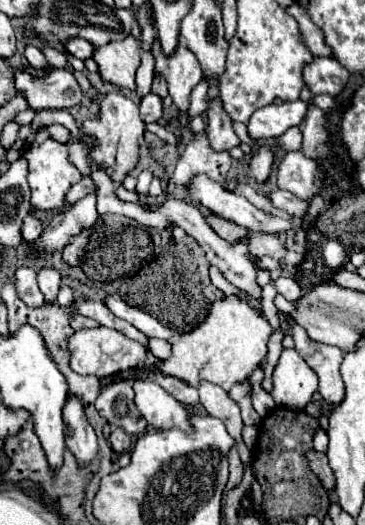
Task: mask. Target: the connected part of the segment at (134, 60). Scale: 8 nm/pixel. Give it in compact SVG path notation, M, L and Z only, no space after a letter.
M135 37L111 41L95 49L93 59L99 65L99 75L123 89L135 89L135 69L139 67L141 47Z

